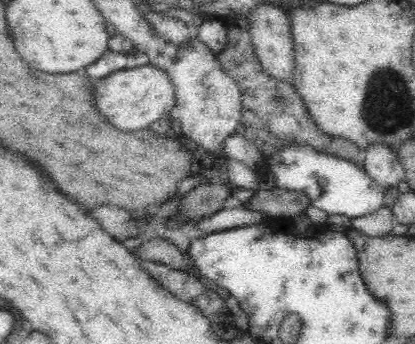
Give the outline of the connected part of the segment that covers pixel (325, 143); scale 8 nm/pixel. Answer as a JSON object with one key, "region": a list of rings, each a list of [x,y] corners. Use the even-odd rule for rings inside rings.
{"region":[[[237,18],[229,24],[227,31],[227,44],[225,48],[216,53],[222,69],[237,83],[241,95],[241,120],[236,128],[236,133],[244,136],[264,154],[271,154],[273,150],[285,144],[308,144],[315,150],[335,154],[339,158],[347,158],[359,162],[359,150],[355,143],[341,138],[341,146],[333,138],[327,138],[325,133],[314,124],[307,113],[305,105],[292,83],[274,79],[264,72],[254,51],[253,41],[247,30],[247,20]]]}

